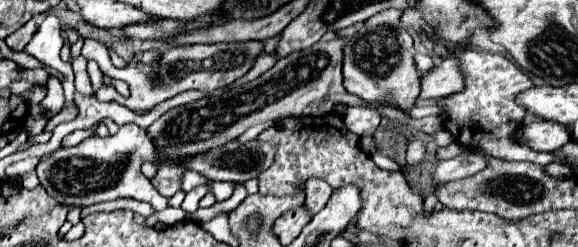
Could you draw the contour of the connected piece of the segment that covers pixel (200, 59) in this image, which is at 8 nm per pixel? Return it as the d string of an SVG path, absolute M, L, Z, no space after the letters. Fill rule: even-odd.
M86 40L80 54L86 60L98 62L102 74L106 74L110 78L116 78L116 80L122 80L122 82L126 82L130 86L132 96L124 102L126 108L130 108L130 110L136 110L136 108L148 110L148 108L154 108L156 104L168 100L168 98L174 98L180 92L186 92L186 90L200 90L204 94L210 94L210 92L214 92L218 88L226 88L228 84L232 84L234 80L238 80L240 76L244 76L252 68L254 60L262 52L262 46L264 44L256 42L256 40L254 42L244 42L244 44L176 46L176 48L170 48L170 50L160 54L158 70L152 70L148 64L142 64L140 60L130 60L126 68L116 68L110 62L108 52L104 50L104 44L100 44L96 40Z

